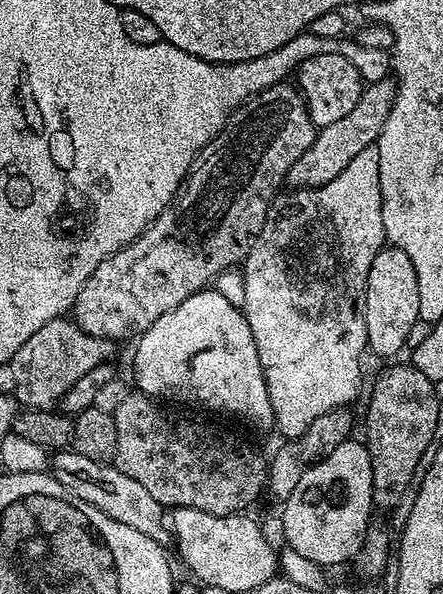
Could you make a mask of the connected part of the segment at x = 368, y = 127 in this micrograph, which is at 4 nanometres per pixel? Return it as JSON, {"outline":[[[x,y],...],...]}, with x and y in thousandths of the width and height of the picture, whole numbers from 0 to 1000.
{"outline":[[[885,131],[831,141],[817,152],[801,184],[792,184],[792,190],[783,190],[783,197],[774,197],[774,204],[756,204],[747,210],[722,215],[709,226],[702,244],[688,253],[684,264],[675,264],[675,271],[666,271],[657,278],[657,285],[648,285],[643,308],[655,316],[668,318],[727,315],[738,311],[738,305],[756,305],[756,298],[765,298],[765,291],[774,291],[774,285],[783,285],[783,278],[792,278],[792,269],[801,263],[819,258],[819,251],[849,242],[865,210],[883,190],[883,177],[894,162],[896,141]]]}

